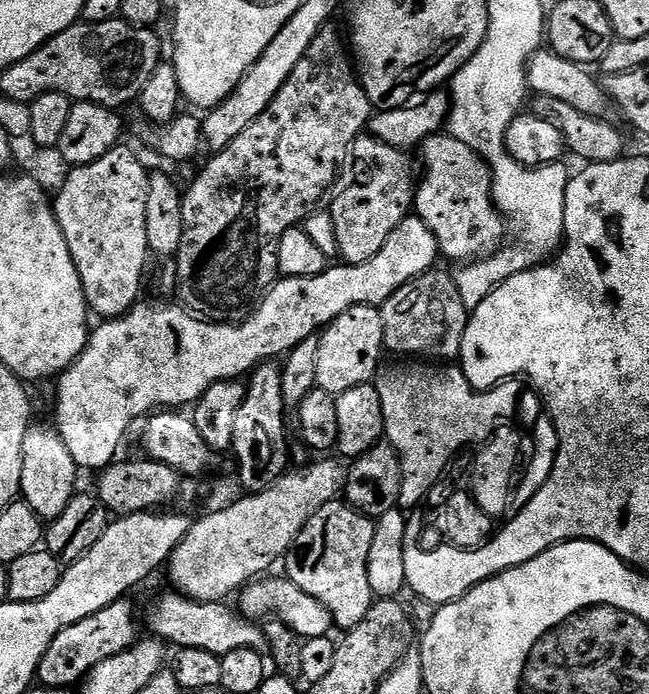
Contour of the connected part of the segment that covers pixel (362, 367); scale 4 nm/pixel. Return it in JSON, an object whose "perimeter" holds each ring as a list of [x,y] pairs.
{"perimeter":[[[356,304],[350,310],[338,314],[327,328],[319,333],[318,378],[316,387],[331,396],[341,396],[354,386],[373,383],[381,371],[380,355],[385,355],[382,334],[382,314],[379,307]]]}

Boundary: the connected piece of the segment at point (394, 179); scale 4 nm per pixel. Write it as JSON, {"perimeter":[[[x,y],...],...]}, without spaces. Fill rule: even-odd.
{"perimeter":[[[362,134],[352,143],[352,177],[348,185],[344,189],[341,187],[330,200],[334,228],[338,233],[339,259],[343,263],[370,262],[370,258],[374,258],[374,254],[386,246],[390,234],[394,234],[397,226],[413,211],[418,168],[412,165],[408,156],[411,155],[405,149],[388,146],[371,134]]]}

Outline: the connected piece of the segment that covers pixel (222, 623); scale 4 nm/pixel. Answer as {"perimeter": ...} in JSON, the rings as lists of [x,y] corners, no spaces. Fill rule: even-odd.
{"perimeter":[[[162,594],[146,608],[146,620],[157,639],[176,648],[209,650],[222,657],[232,650],[254,649],[264,652],[268,643],[263,627],[239,611],[226,606],[223,601],[190,600],[180,594]]]}

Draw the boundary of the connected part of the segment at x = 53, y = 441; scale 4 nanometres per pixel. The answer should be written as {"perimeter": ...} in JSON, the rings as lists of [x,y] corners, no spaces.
{"perimeter":[[[33,426],[28,429],[28,436],[22,446],[24,465],[20,483],[20,496],[45,522],[57,520],[62,510],[66,510],[66,506],[78,492],[76,488],[78,469],[74,458],[70,458],[70,450],[64,439],[51,427],[48,428]]]}

